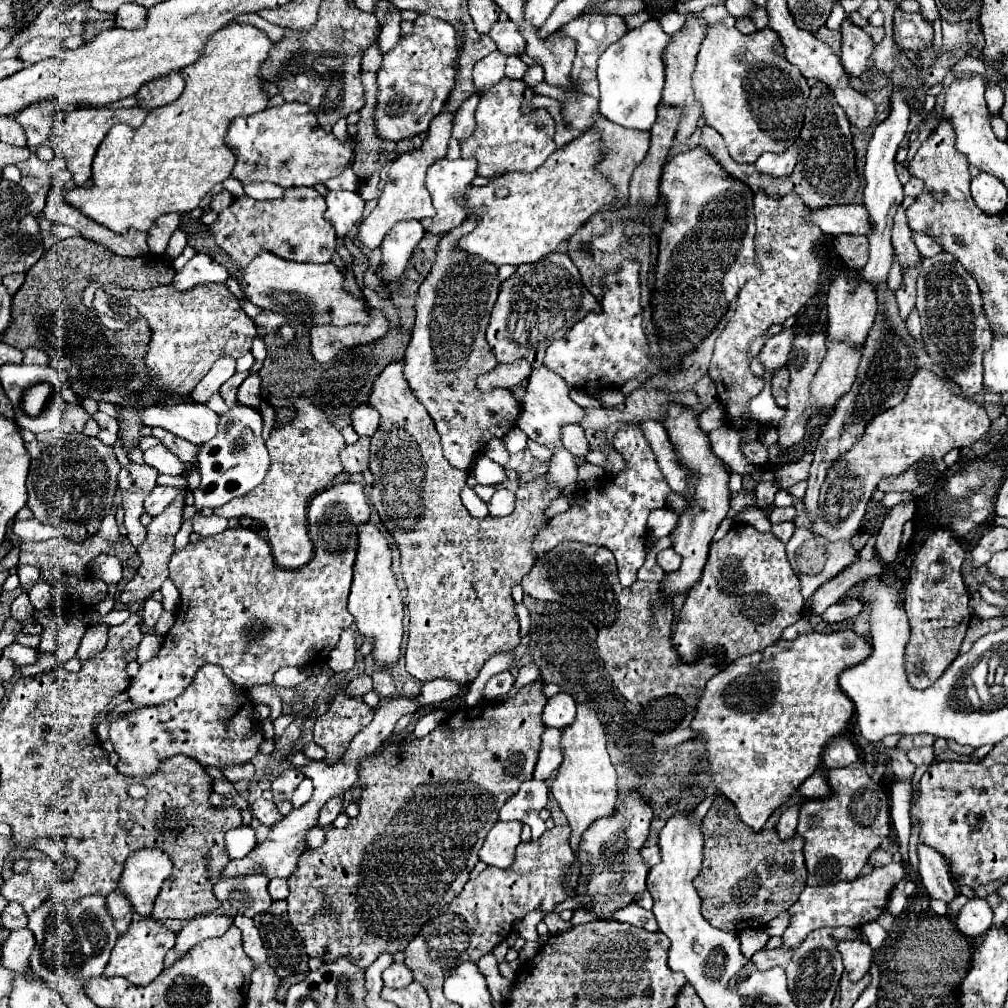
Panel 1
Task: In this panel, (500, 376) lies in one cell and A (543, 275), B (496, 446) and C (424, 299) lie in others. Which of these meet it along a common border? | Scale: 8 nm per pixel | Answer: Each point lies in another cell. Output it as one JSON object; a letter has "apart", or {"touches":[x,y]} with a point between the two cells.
{"A":{"touches":[516,359]},"B":"apart","C":{"touches":[490,389]}}

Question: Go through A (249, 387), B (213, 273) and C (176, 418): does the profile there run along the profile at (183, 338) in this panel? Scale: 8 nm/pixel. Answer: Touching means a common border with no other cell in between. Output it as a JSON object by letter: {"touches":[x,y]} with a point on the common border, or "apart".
{"A":"apart","B":{"touches":[198,285]},"C":{"touches":[141,409]}}

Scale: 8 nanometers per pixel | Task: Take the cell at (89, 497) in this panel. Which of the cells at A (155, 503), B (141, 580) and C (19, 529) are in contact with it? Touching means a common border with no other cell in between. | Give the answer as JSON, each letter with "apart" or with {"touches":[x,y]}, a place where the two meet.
{"A":"apart","B":"apart","C":{"touches":[47,524]}}

